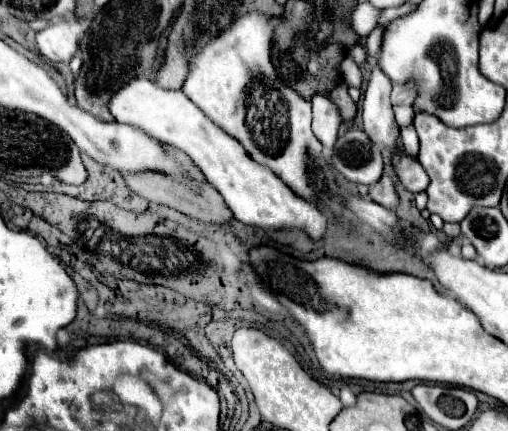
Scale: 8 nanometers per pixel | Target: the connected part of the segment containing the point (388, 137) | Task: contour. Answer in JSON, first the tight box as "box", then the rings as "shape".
{"box":[363,65,399,153],"shape":[[[379,65],[373,67],[363,101],[363,131],[379,149],[387,147],[391,153],[399,143],[399,125],[395,123],[391,101],[391,81]]]}

